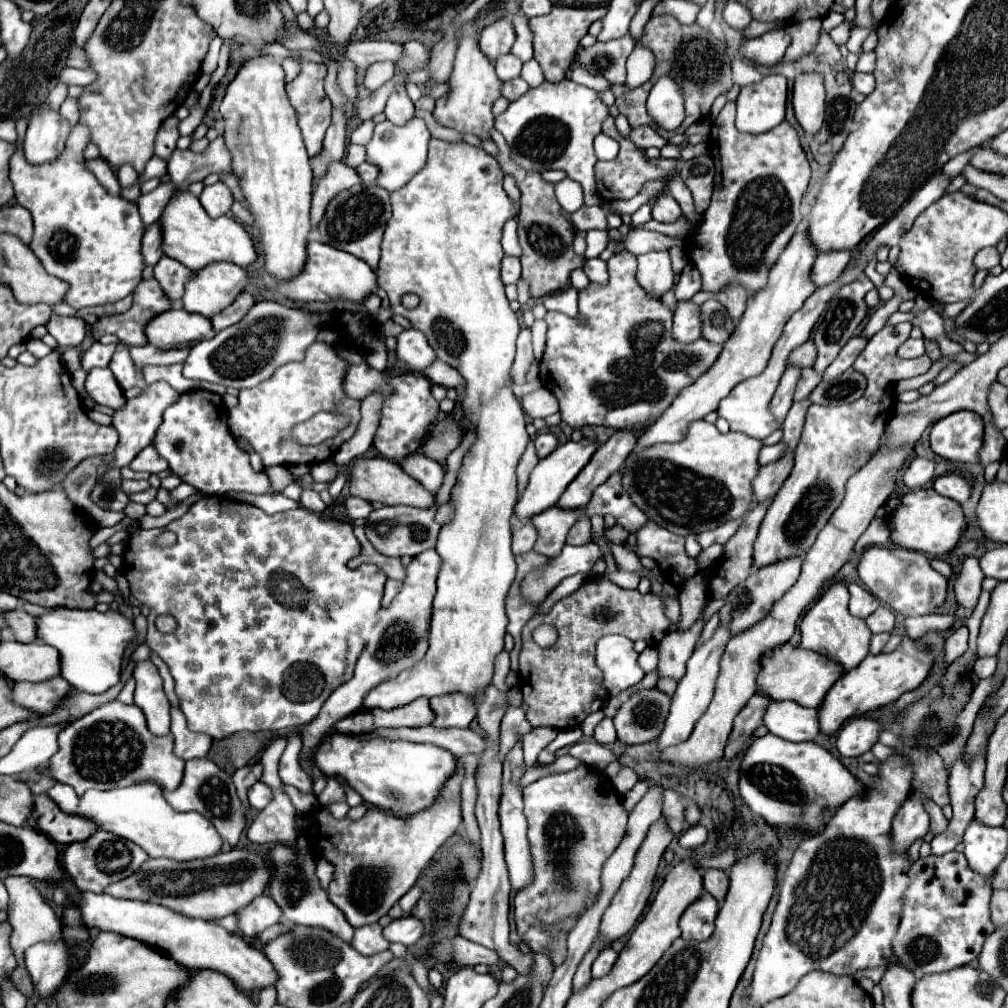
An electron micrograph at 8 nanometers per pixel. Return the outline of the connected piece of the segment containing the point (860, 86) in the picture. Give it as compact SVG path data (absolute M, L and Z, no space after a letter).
M855 73L853 75L853 87L863 93L869 95L875 89L875 77L871 73Z

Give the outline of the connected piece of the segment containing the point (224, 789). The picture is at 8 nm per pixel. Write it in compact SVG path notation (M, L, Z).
M189 759L185 763L185 777L183 777L181 787L177 791L165 791L165 799L177 811L197 811L205 815L205 819L209 819L217 827L219 835L231 847L237 845L247 825L247 813L241 799L235 793L235 785L231 777L225 771L221 771L211 759Z

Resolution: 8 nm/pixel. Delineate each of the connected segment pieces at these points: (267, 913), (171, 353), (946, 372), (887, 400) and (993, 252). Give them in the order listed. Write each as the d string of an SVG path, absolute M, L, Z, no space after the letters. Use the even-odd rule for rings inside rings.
M269 895L255 897L247 907L241 907L237 913L237 927L245 937L259 935L265 927L271 927L281 921L281 909L269 899Z
M145 345L145 347L131 347L131 359L137 367L137 373L143 371L145 365L173 365L173 363L183 363L187 357L189 349L159 349L155 345Z
M951 362L948 366L943 369L940 374L933 380L935 386L941 385L951 379L958 370L960 370L963 366L956 362Z
M897 323L885 325L869 339L867 347L853 363L853 369L863 373L867 379L867 389L861 399L841 405L841 409L823 405L809 407L801 441L795 449L795 467L769 505L755 539L753 569L761 569L779 559L803 557L813 547L819 531L831 519L833 511L841 505L847 479L869 463L871 455L877 451L883 429L893 413L893 393L887 391L897 381L927 373L931 367L931 359L927 355L915 359L897 357L897 349L903 341L907 341L909 333L911 323Z
M985 247L983 251L977 253L975 265L977 265L977 269L991 269L991 267L999 265L999 259L1001 259L1001 255L999 255L997 247Z

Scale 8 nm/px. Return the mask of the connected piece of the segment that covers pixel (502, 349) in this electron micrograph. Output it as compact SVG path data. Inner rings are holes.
M443 139L429 141L429 163L419 171L405 187L391 193L393 215L387 221L381 261L377 267L379 287L387 291L391 311L403 315L411 325L427 335L437 359L457 369L465 381L463 427L475 425L477 441L463 457L463 465L457 473L457 485L453 487L455 517L441 527L437 539L437 553L443 559L437 595L433 601L433 619L429 635L429 651L417 667L401 671L395 679L385 681L371 689L363 699L363 709L397 709L419 697L431 699L433 695L465 693L473 699L477 691L487 687L493 679L495 657L503 651L503 635L507 627L505 599L515 579L515 557L511 553L511 515L517 503L517 475L515 467L529 443L525 431L525 413L519 399L511 393L507 383L511 381L511 365L515 357L515 339L519 335L517 313L509 307L503 283L499 279L499 267L503 259L501 229L505 221L517 215L517 207L503 191L503 169L481 147L467 145L465 141L451 143ZM415 293L421 297L417 309L405 309L401 295Z

